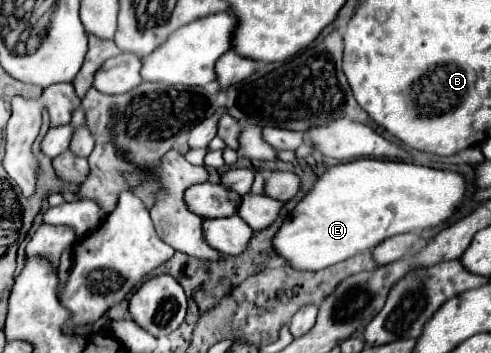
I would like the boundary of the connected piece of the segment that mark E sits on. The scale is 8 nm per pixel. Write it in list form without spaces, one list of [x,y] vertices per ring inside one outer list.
[[[357,159],[341,163],[325,171],[307,197],[293,209],[291,217],[281,225],[273,245],[277,253],[295,269],[317,271],[329,265],[341,263],[357,253],[371,251],[381,241],[401,235],[401,233],[419,233],[449,221],[455,211],[461,207],[467,195],[467,179],[457,171],[441,171],[415,163],[401,161],[381,161],[381,159]]]

